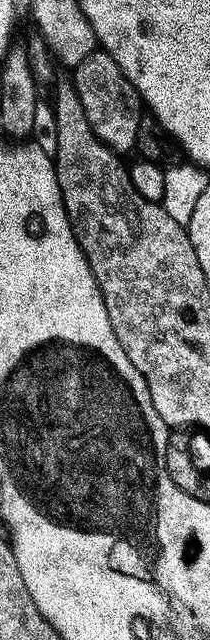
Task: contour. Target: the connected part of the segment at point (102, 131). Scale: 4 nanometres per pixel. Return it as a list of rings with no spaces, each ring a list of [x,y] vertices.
[[[101,49],[94,51],[92,57],[88,57],[88,61],[73,68],[72,75],[74,75],[72,76],[74,88],[80,97],[80,105],[84,105],[84,113],[88,113],[88,125],[92,125],[96,137],[100,137],[100,141],[104,141],[104,145],[108,145],[108,149],[112,149],[118,155],[129,156],[129,151],[133,152],[137,148],[140,123],[144,114],[142,98],[132,85],[132,81],[128,81],[128,77],[124,77],[120,65],[116,65],[116,61],[112,61],[108,52]]]

